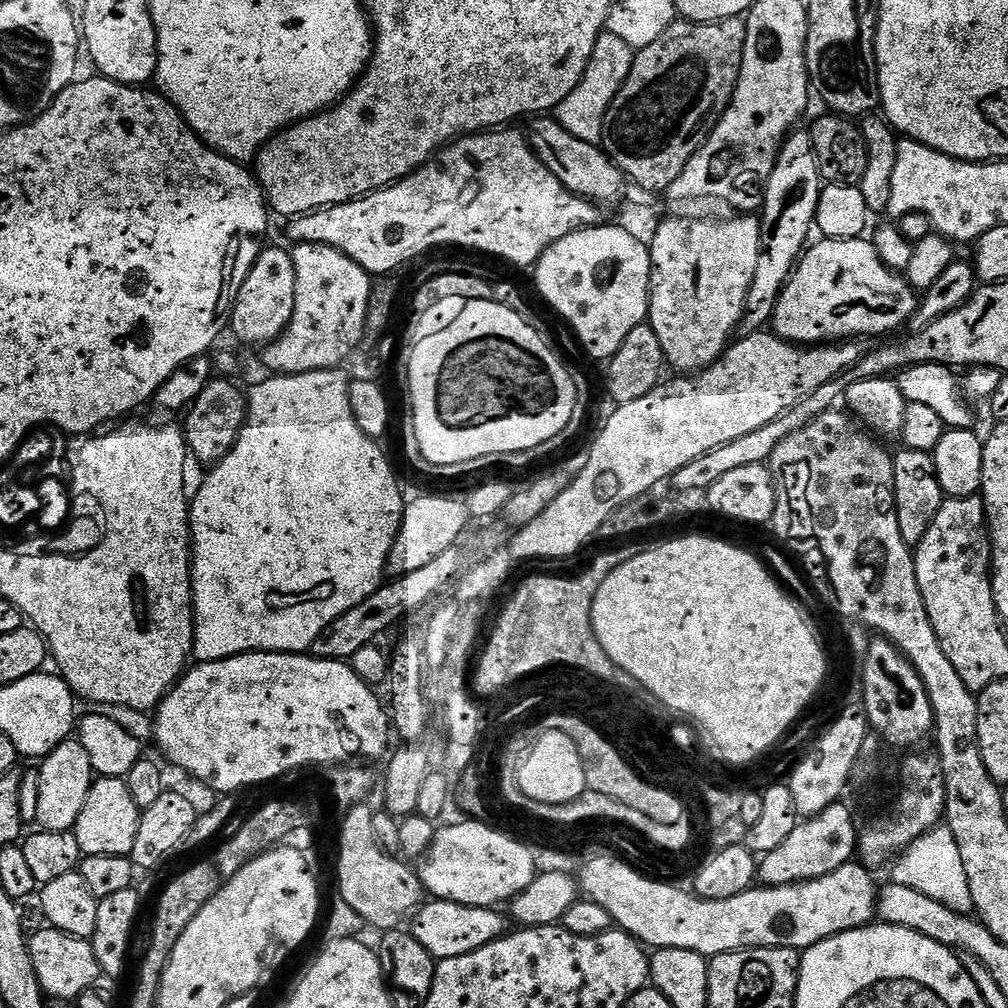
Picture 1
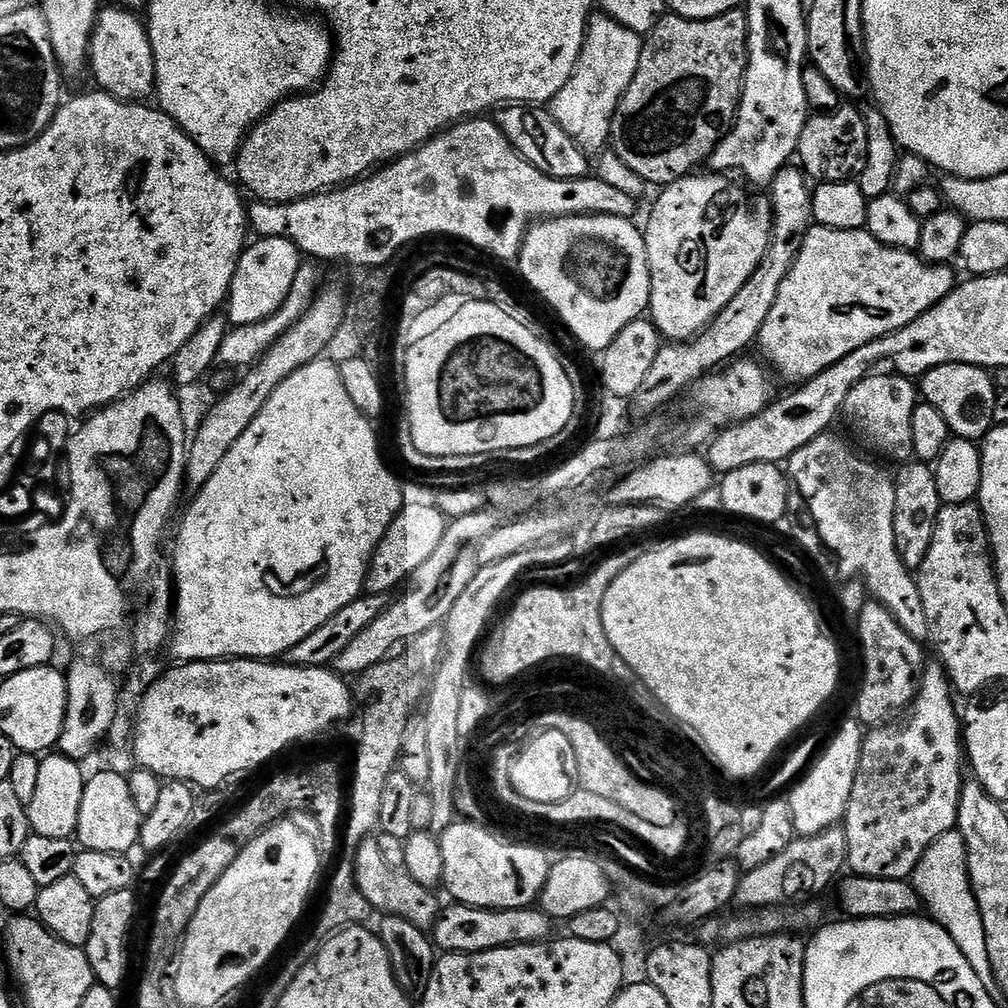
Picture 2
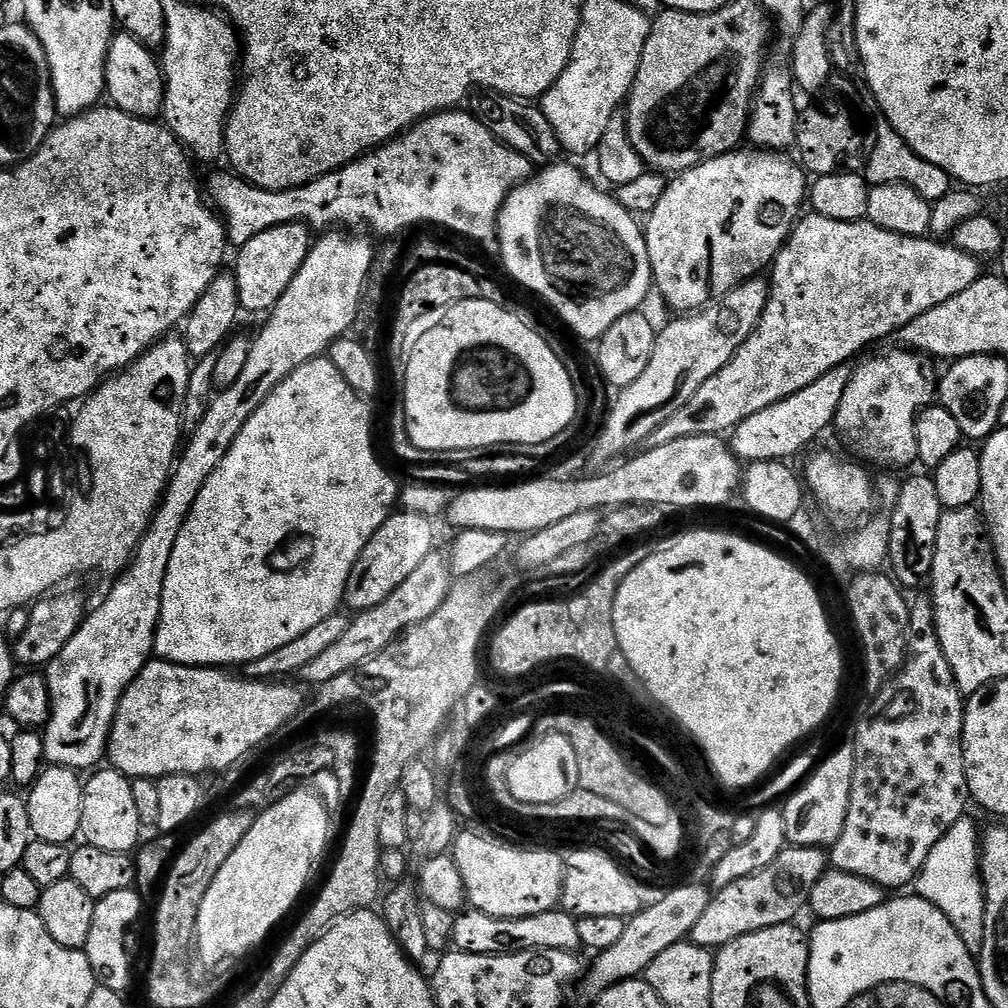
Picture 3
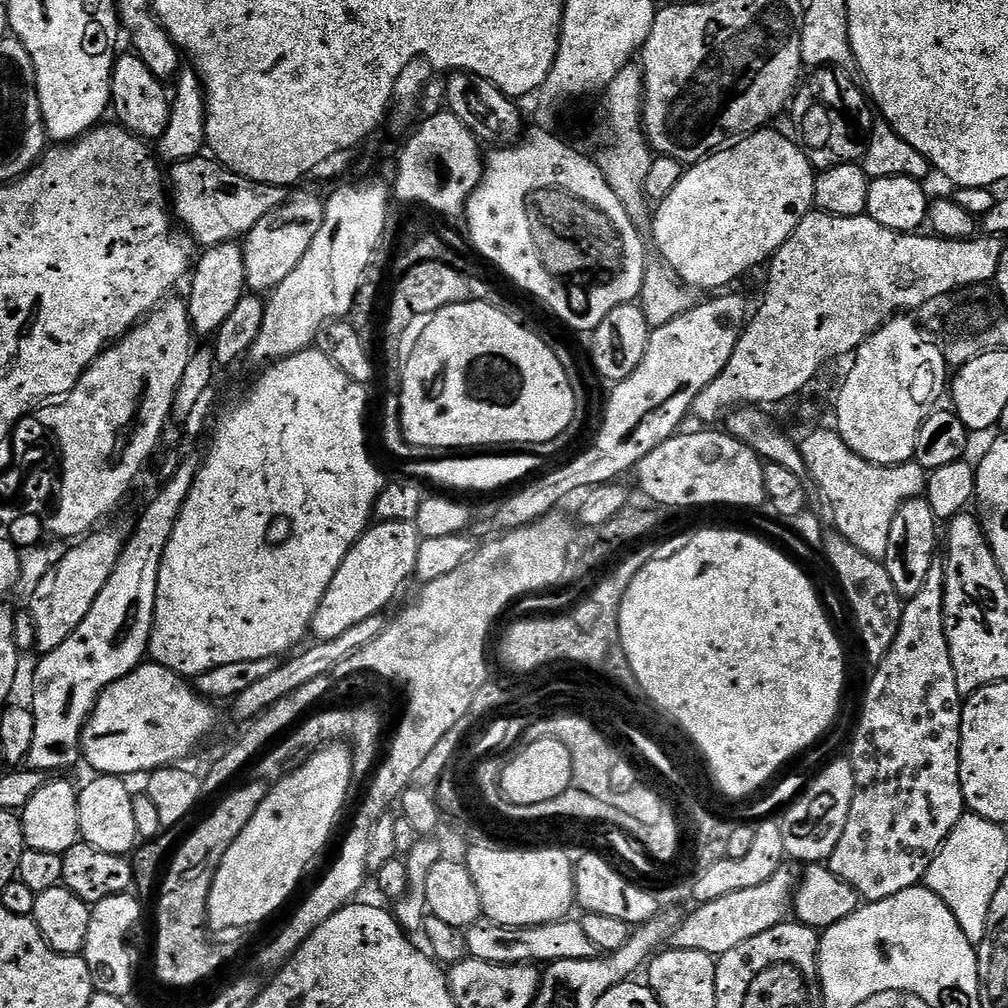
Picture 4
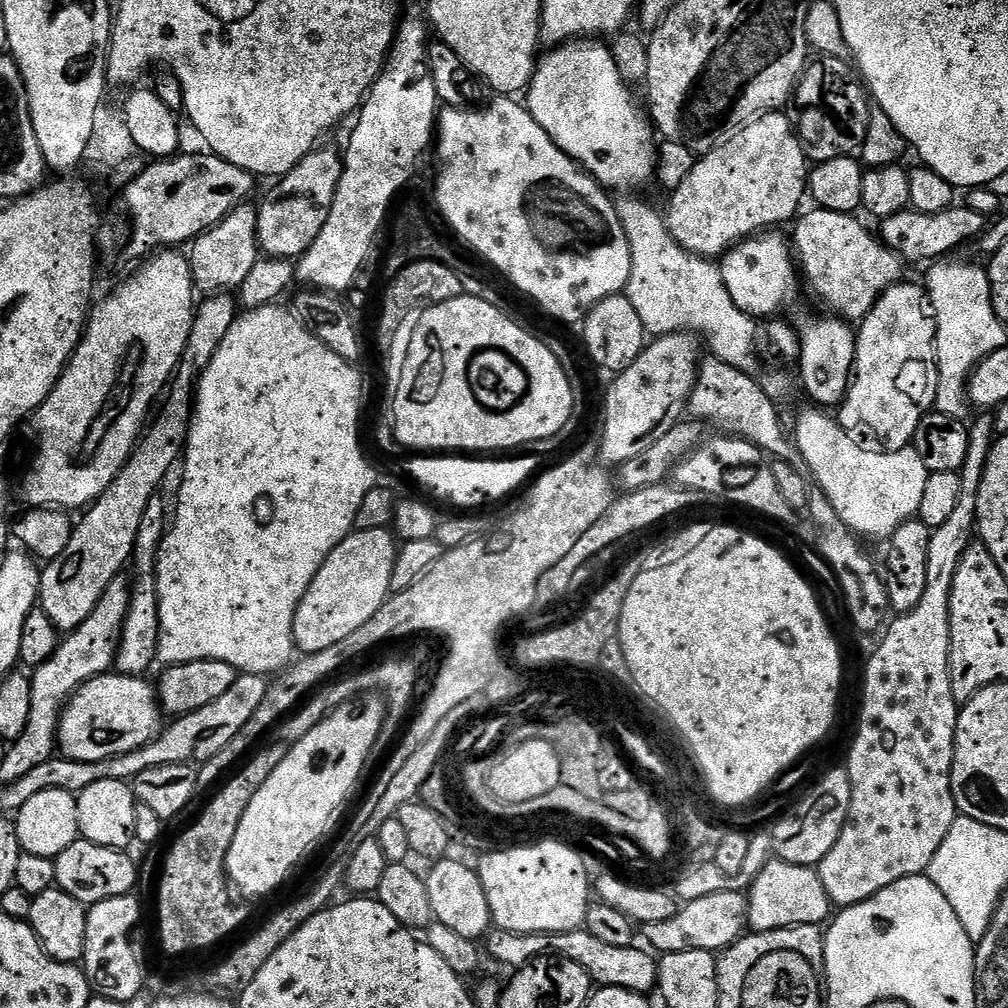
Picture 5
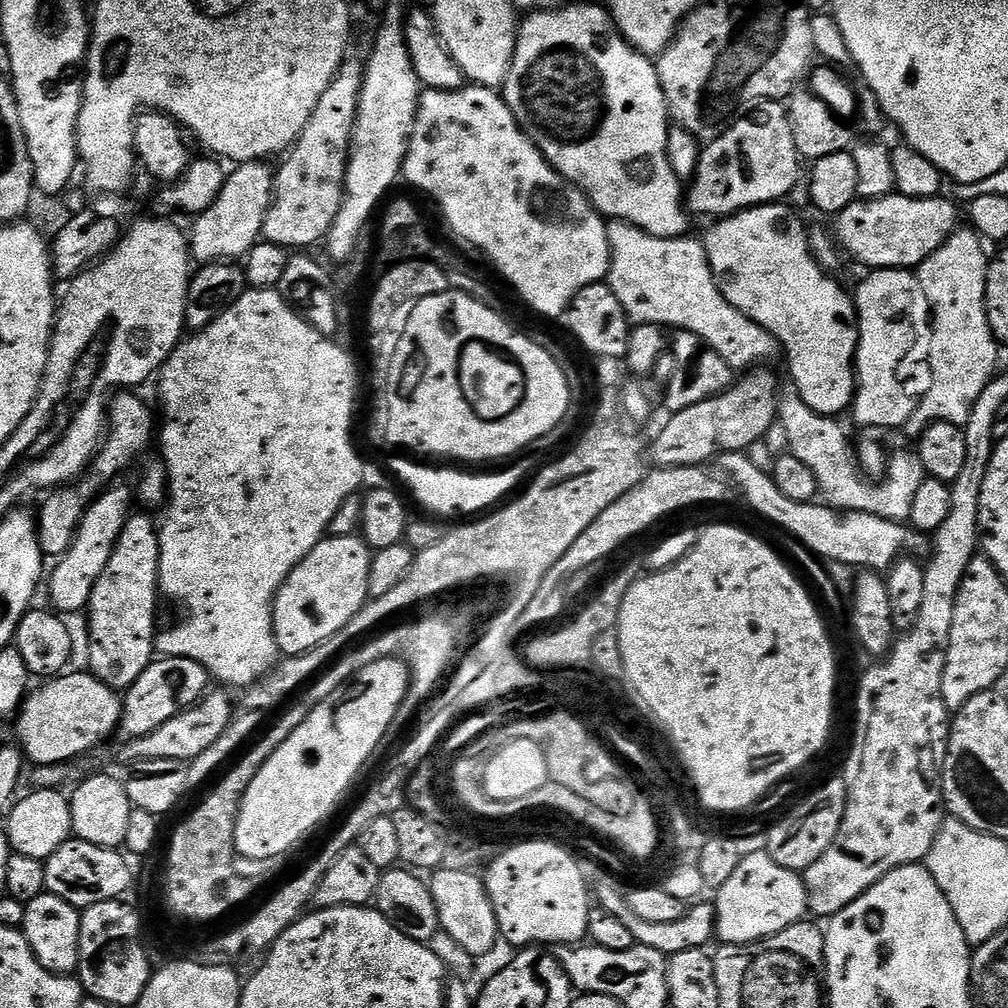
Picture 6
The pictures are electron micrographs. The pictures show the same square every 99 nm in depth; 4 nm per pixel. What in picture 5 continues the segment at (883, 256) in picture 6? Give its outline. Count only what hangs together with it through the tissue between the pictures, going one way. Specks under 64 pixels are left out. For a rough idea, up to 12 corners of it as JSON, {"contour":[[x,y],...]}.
{"contour":[[967,206],[883,217],[878,236],[909,265],[947,257],[986,227]]}

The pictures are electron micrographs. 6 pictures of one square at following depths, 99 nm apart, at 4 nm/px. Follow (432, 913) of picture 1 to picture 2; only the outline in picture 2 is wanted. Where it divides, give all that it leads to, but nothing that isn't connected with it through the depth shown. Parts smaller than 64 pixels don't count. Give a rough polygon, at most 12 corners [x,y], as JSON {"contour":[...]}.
{"contour":[[538,906],[440,913],[441,953],[541,944],[554,921]]}

